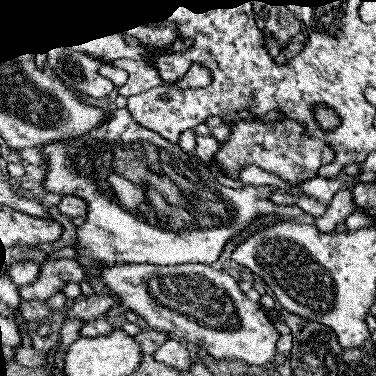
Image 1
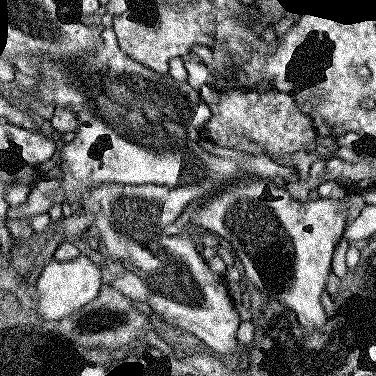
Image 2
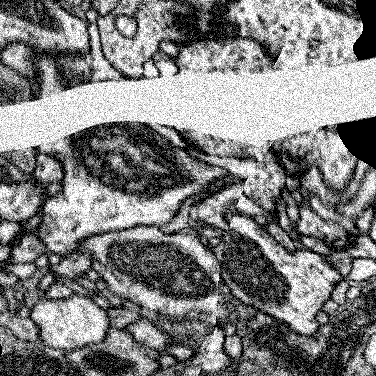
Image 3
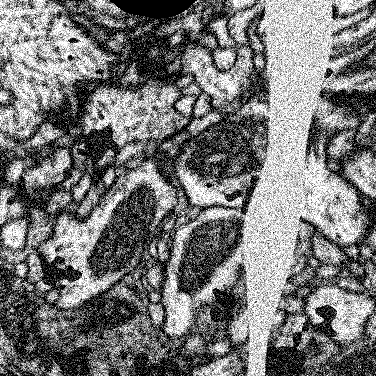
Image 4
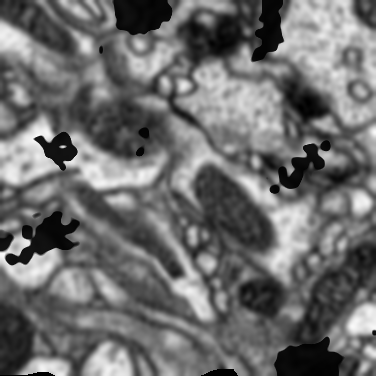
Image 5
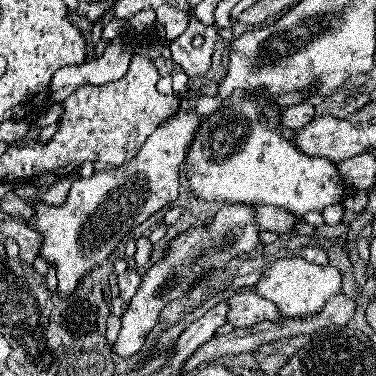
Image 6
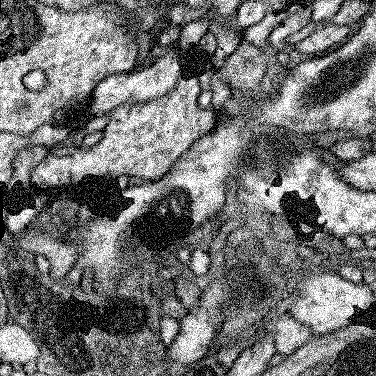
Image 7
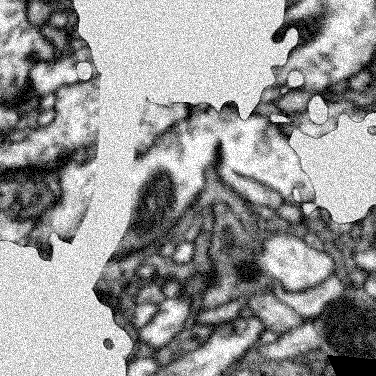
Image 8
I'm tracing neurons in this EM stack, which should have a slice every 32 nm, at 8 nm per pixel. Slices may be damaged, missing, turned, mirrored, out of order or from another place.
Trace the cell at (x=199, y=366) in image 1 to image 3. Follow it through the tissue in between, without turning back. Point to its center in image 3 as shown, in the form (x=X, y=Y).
(x=181, y=354)

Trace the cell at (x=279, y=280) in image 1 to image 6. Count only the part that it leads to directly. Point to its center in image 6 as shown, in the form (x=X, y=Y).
(x=101, y=211)

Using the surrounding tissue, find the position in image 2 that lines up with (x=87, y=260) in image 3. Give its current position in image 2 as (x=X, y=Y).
(x=94, y=215)

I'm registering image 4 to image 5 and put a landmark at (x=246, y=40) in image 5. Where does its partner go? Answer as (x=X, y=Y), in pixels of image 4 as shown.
(x=134, y=63)

